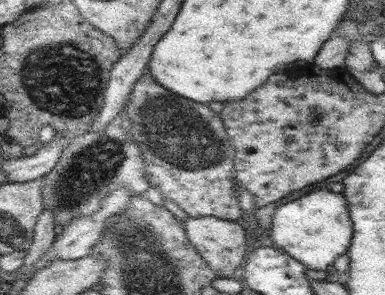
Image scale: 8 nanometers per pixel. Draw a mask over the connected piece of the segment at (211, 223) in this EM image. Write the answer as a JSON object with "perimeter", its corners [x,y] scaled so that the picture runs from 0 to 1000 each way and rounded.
{"perimeter":[[[532,732],[478,749],[478,773],[491,817],[514,844],[517,861],[569,932],[600,942],[608,919],[634,895],[647,854],[642,807],[631,769],[613,753],[590,749],[569,736]]]}

